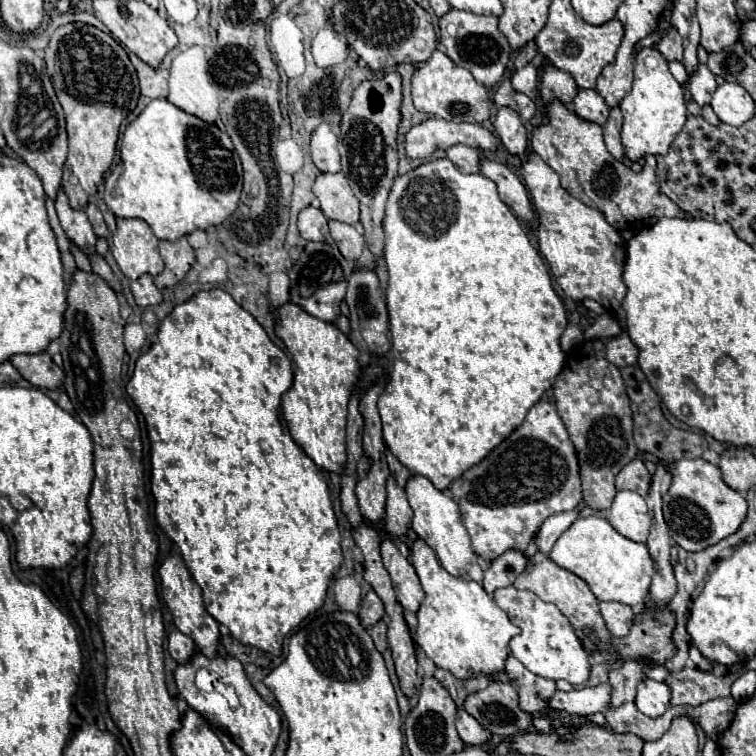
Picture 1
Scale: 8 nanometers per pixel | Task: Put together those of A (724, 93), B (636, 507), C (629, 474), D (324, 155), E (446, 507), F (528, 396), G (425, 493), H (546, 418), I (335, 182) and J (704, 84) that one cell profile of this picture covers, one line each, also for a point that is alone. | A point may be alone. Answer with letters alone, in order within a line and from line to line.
A
B
C
D
E G
F
H
I
J

